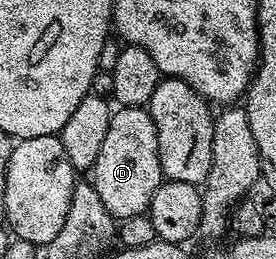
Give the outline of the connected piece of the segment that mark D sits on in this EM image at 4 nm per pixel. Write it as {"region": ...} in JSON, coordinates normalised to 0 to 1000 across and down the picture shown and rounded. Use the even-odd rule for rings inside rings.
{"region":[[[431,413],[406,432],[395,459],[395,510],[380,517],[380,552],[366,552],[366,587],[337,656],[337,710],[366,761],[366,780],[417,846],[467,830],[511,830],[547,803],[547,772],[598,687],[583,614],[569,583],[569,490],[554,490],[543,432],[518,413]]]}

